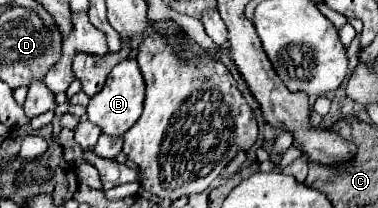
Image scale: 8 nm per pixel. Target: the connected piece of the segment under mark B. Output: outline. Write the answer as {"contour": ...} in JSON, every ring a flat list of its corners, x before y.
{"contour":[[124,59,122,63,118,63,110,71,104,89,90,99,90,103,88,103,88,119,94,125,100,125,102,133,112,135,112,137,120,137,140,117,142,103,144,103,144,77,142,77,142,71,140,71,136,59]]}

